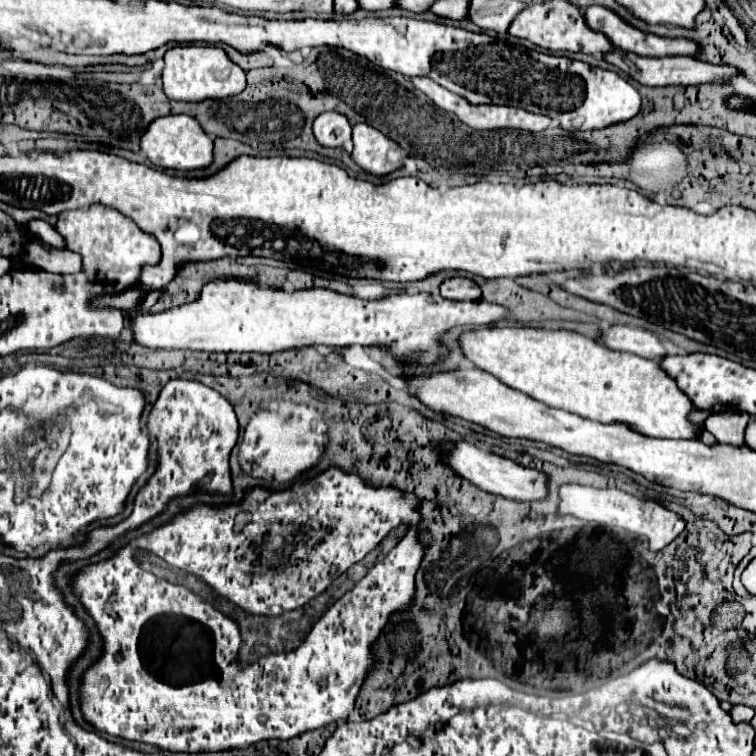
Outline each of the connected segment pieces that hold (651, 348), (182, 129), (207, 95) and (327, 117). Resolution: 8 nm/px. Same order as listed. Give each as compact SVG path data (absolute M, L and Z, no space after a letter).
M612 325L600 329L600 343L614 351L628 351L646 359L660 359L666 355L660 339L654 333L628 325Z
M170 115L154 119L146 127L146 133L142 133L140 137L140 149L154 165L166 169L192 171L208 167L212 163L212 139L202 131L200 123L190 115Z
M176 45L164 55L164 93L174 101L204 101L238 95L246 87L246 73L238 67L222 47L214 45Z
M326 111L314 119L314 135L324 147L342 147L342 143L350 139L352 127L346 115Z

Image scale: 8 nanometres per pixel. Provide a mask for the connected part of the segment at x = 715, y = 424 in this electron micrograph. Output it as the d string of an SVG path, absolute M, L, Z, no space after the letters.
M724 411L724 413L710 413L706 417L706 431L710 431L718 443L742 445L744 443L744 429L750 421L748 413L742 411Z

